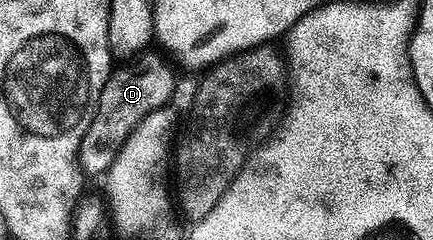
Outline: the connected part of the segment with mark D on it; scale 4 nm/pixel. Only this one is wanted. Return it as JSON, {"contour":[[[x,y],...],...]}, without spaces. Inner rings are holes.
{"contour":[[[153,49],[140,50],[123,67],[115,66],[106,78],[104,89],[100,93],[98,111],[92,117],[92,125],[88,125],[88,133],[84,133],[84,141],[80,141],[78,150],[78,166],[83,176],[105,176],[112,165],[116,153],[124,145],[128,133],[148,117],[156,109],[167,106],[174,95],[174,71],[170,63]]]}

